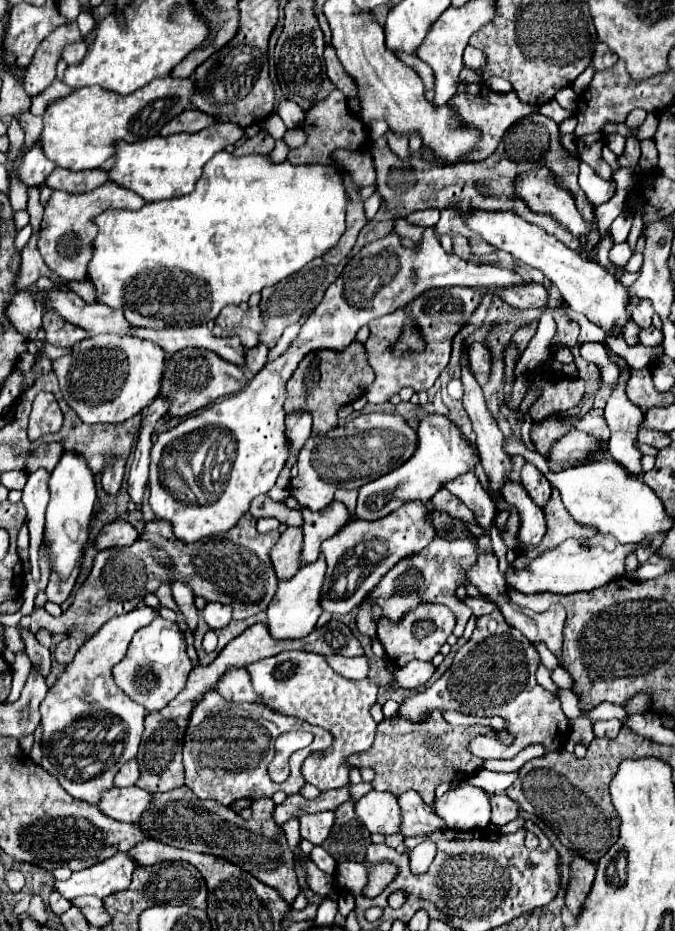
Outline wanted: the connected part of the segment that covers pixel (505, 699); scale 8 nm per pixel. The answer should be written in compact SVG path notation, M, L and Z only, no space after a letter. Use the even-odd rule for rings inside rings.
M493 610L477 620L473 636L457 650L449 670L423 692L405 698L397 716L411 722L425 722L433 710L457 710L473 716L501 716L509 722L515 742L508 746L489 736L477 736L469 750L484 760L511 759L532 744L543 744L547 752L563 748L569 738L569 718L561 710L561 702L535 680L541 656L535 646L523 638L523 632L505 622L501 610Z

